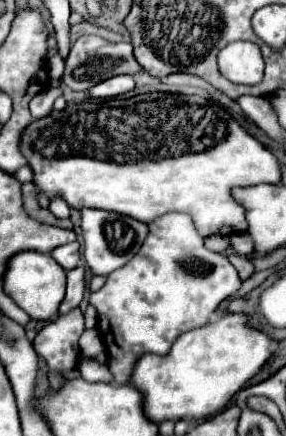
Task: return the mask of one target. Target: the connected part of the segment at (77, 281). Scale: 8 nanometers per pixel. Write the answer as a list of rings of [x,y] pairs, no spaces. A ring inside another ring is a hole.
[[[79,265],[67,273],[67,295],[59,307],[59,313],[67,313],[75,309],[85,293],[85,267]]]

